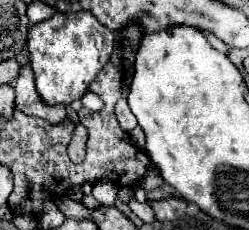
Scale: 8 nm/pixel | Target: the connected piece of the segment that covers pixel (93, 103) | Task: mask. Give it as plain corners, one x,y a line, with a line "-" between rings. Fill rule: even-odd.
92,91
82,97
82,105
84,105
86,109
90,109
90,111
100,111
100,109
104,107
102,99
100,99
96,93
92,93

